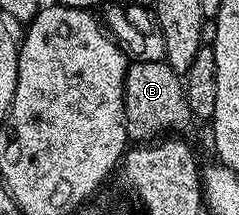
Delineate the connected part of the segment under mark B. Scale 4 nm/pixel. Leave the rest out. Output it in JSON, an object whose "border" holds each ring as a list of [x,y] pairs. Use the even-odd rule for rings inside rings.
{"border":[[[165,60],[131,61],[127,65],[124,80],[124,112],[126,113],[126,137],[138,144],[145,143],[147,140],[157,140],[171,132],[182,132],[182,129],[192,122],[183,79]]]}

